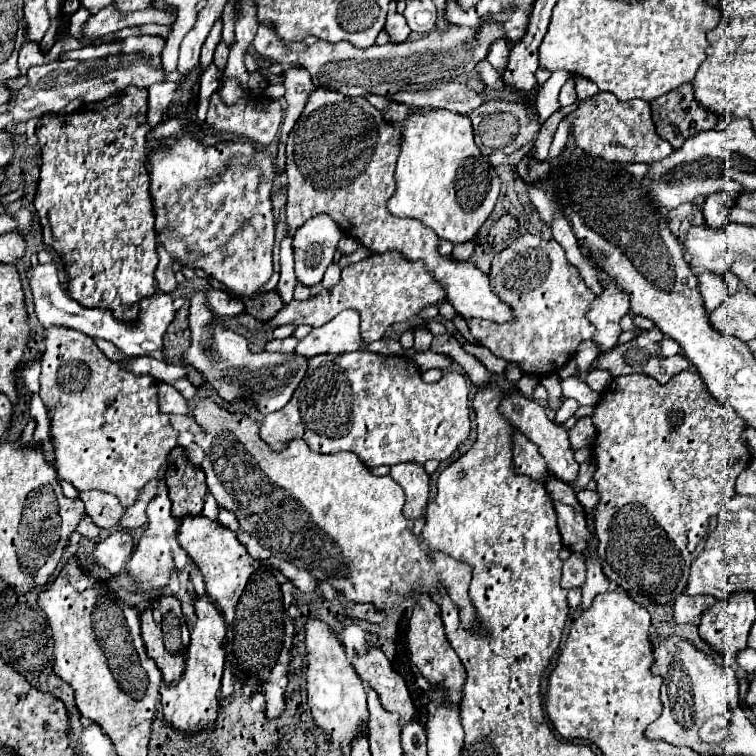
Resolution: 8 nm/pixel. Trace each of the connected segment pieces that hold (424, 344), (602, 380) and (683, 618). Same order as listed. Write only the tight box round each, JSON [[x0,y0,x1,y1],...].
[[413,326,433,352],[587,370,611,392],[673,592,711,624]]

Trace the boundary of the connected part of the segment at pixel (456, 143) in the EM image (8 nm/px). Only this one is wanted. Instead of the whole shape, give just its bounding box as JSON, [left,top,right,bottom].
[387,108,501,244]

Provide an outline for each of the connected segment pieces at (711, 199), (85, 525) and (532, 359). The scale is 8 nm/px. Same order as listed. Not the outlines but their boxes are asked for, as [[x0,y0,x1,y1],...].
[[703,192,733,228],[77,514,99,538],[467,234,595,378]]

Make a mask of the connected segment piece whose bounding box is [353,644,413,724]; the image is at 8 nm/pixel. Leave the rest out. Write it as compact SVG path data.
M377 646L365 648L365 654L353 656L353 666L357 674L377 690L387 710L401 714L401 724L409 722L413 716L413 704L405 678L393 668L393 662Z

